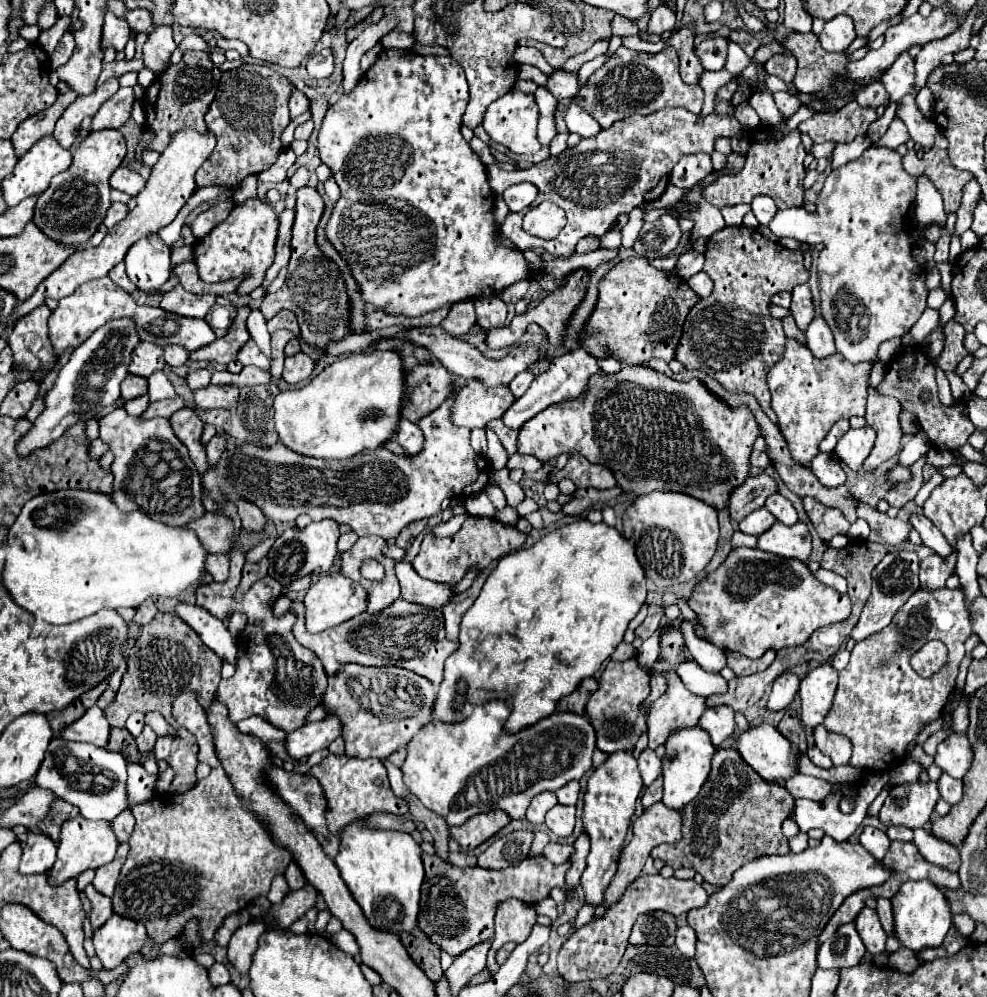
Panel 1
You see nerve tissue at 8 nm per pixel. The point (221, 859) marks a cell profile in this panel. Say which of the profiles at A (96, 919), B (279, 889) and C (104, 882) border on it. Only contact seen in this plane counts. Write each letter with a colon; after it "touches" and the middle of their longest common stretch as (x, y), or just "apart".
A: touches (111, 906)
B: touches (271, 883)
C: touches (120, 868)

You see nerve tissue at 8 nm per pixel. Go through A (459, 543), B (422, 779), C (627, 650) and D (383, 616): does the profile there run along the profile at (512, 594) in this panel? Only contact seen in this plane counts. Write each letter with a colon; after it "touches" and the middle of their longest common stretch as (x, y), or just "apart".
A: touches (509, 553)
B: touches (508, 716)
C: touches (614, 649)
D: touches (445, 661)

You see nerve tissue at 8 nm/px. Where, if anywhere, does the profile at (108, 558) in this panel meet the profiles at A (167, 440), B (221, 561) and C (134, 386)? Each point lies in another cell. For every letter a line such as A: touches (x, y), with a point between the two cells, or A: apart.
A: touches (141, 512)
B: touches (205, 561)
C: apart

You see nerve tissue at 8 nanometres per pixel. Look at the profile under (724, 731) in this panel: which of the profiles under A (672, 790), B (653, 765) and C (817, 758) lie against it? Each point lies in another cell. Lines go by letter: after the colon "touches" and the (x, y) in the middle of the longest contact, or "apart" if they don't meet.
A: touches (707, 735)
B: apart
C: apart

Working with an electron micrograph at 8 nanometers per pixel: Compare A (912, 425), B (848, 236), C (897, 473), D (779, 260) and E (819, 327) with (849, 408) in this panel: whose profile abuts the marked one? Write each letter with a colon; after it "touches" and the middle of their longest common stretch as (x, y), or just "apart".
A: apart
B: touches (851, 361)
C: apart
D: touches (767, 385)
E: touches (816, 356)

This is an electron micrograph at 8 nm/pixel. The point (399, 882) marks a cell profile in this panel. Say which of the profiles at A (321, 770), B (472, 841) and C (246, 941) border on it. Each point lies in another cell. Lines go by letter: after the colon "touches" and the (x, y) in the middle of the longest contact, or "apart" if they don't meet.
A: touches (352, 821)
B: apart
C: apart

